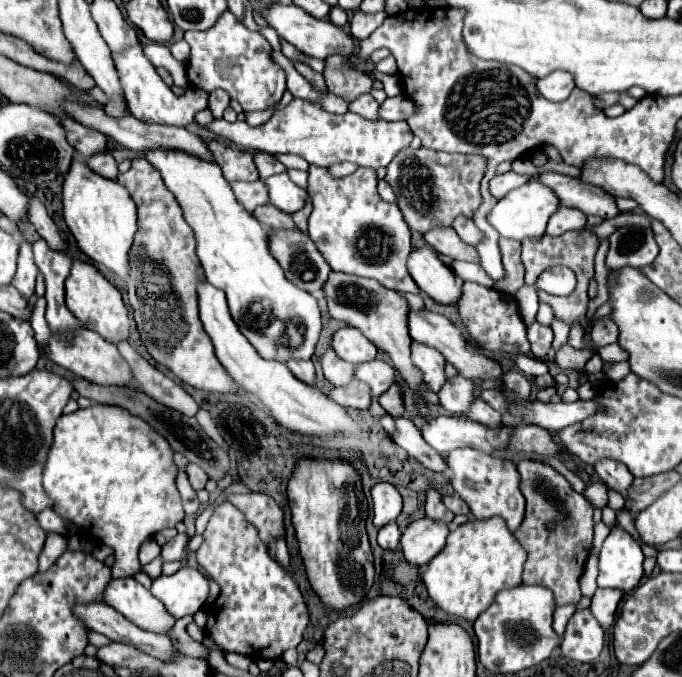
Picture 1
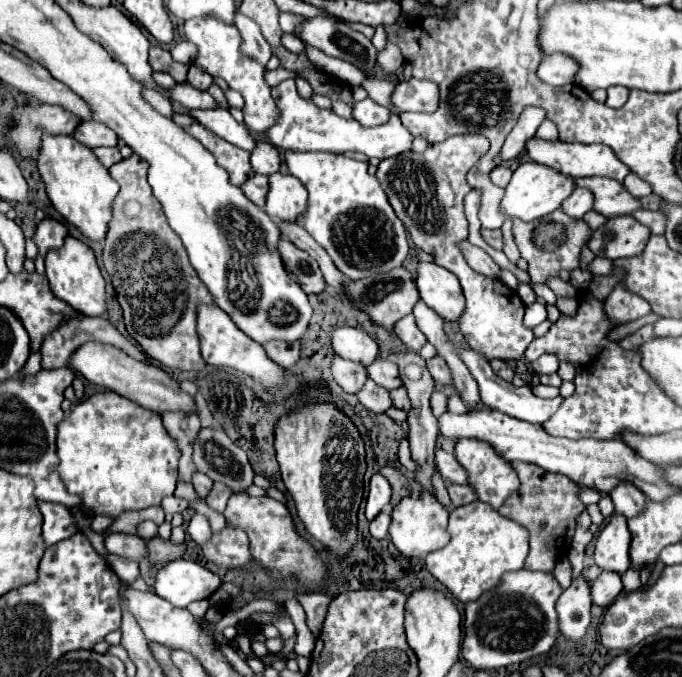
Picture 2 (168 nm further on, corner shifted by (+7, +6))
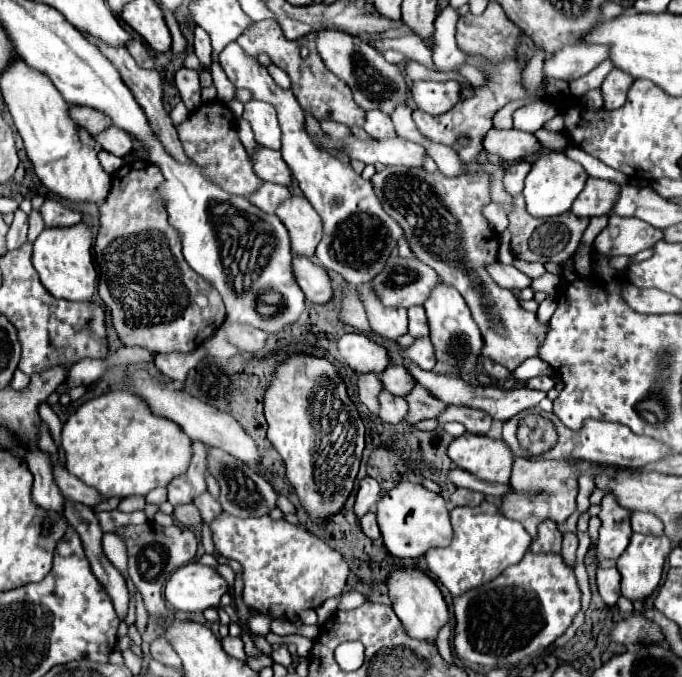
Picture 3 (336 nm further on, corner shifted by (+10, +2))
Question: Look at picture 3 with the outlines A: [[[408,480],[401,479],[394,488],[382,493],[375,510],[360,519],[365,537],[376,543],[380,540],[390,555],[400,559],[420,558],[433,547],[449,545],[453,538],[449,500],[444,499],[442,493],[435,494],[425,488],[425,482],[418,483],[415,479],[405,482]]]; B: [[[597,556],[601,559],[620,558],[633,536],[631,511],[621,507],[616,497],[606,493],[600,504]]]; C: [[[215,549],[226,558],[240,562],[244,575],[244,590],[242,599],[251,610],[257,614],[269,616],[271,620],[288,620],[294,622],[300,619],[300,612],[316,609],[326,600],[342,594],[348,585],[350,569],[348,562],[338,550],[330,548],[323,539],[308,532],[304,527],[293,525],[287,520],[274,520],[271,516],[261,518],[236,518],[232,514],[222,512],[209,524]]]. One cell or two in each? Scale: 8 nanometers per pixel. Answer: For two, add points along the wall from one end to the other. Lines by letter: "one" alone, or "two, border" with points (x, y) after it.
A: two, border (375, 510), (378, 525), (380, 540)
B: one
C: one

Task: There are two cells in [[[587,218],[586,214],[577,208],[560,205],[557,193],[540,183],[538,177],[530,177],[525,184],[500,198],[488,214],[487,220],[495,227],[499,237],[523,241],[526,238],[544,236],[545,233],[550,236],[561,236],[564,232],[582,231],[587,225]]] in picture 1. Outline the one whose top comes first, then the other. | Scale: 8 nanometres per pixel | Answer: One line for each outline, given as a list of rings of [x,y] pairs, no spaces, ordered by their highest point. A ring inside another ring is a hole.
[[[530,177],[525,184],[509,191],[504,198],[500,198],[488,214],[487,220],[491,226],[495,227],[499,237],[523,241],[526,238],[544,236],[549,219],[559,208],[560,201],[557,193],[540,183],[538,177]]]
[[[560,205],[547,223],[546,233],[550,236],[561,236],[564,232],[582,231],[587,225],[587,216],[577,208]]]

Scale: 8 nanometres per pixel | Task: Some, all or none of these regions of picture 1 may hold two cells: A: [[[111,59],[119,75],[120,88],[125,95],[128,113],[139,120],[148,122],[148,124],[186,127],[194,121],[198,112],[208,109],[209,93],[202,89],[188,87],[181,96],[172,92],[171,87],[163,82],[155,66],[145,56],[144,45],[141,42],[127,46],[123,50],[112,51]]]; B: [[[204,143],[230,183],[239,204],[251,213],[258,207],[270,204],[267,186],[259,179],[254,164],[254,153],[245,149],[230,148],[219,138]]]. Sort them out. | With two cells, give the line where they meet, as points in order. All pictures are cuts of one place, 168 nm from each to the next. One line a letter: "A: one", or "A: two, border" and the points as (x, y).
A: one
B: two, border (258, 179), (232, 181), (230, 183)

